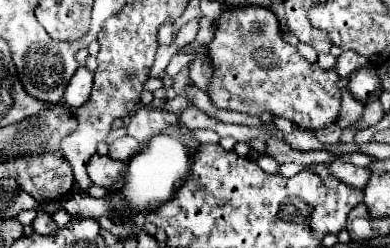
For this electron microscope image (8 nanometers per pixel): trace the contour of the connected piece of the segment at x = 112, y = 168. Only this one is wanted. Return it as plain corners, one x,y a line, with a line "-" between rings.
93,155
87,165
87,173
95,185
111,187
113,183
119,181
123,167
125,167
125,163
121,163
121,161
111,161
109,157

